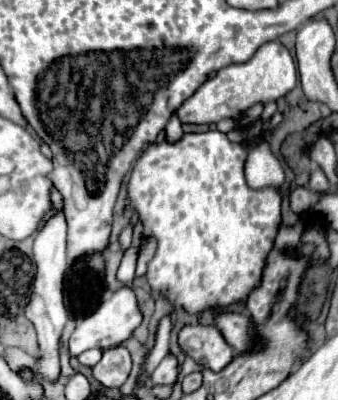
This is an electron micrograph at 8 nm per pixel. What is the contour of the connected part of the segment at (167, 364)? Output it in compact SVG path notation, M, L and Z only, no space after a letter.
M167 352L167 356L161 360L161 364L157 366L157 370L153 372L151 380L153 384L173 384L179 376L179 362L177 356Z

